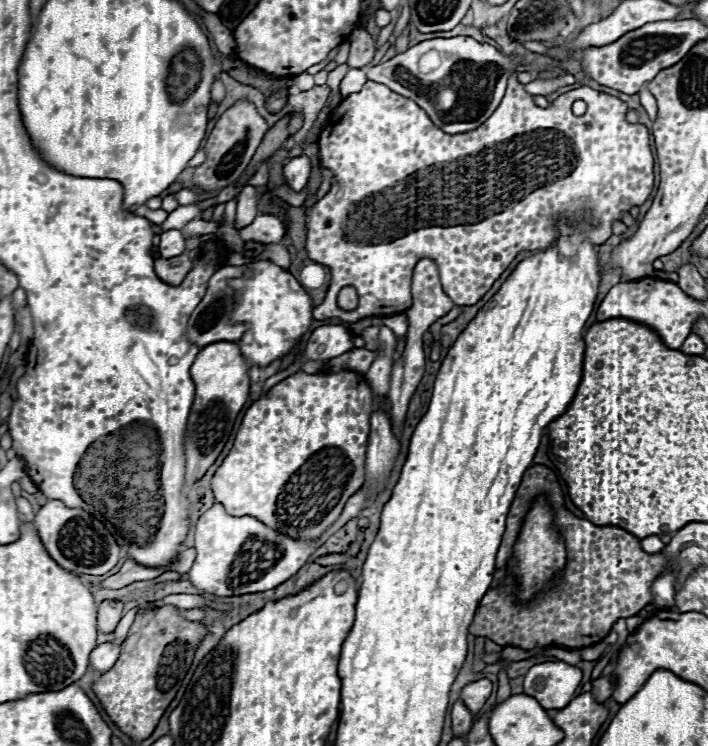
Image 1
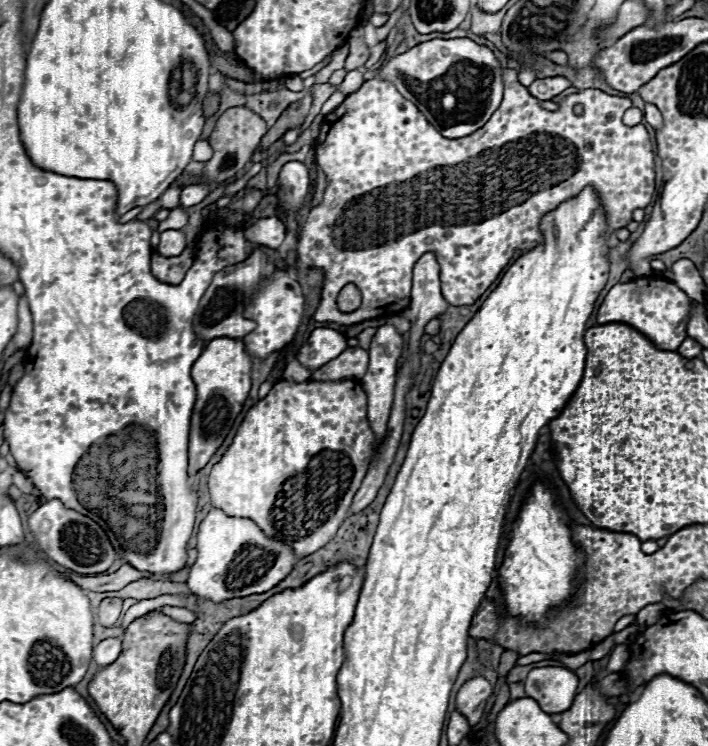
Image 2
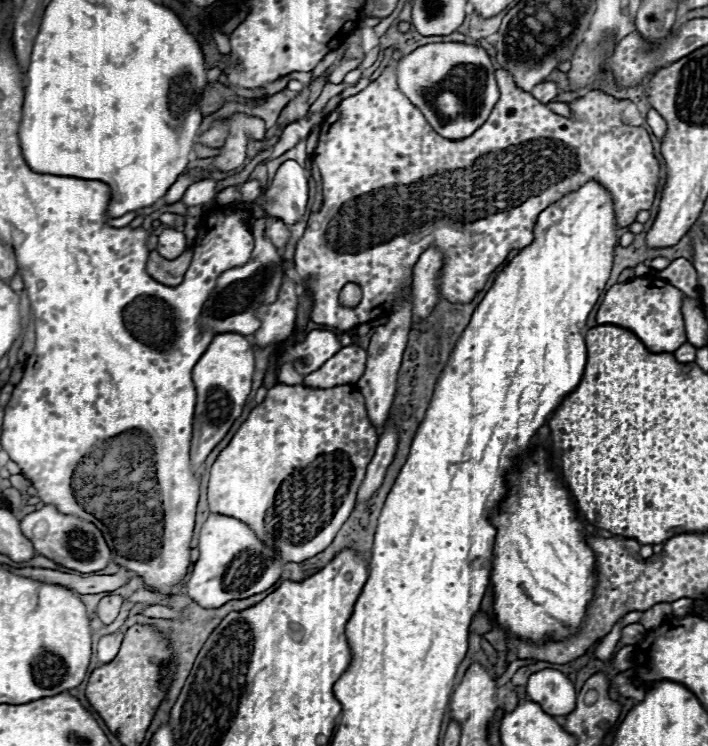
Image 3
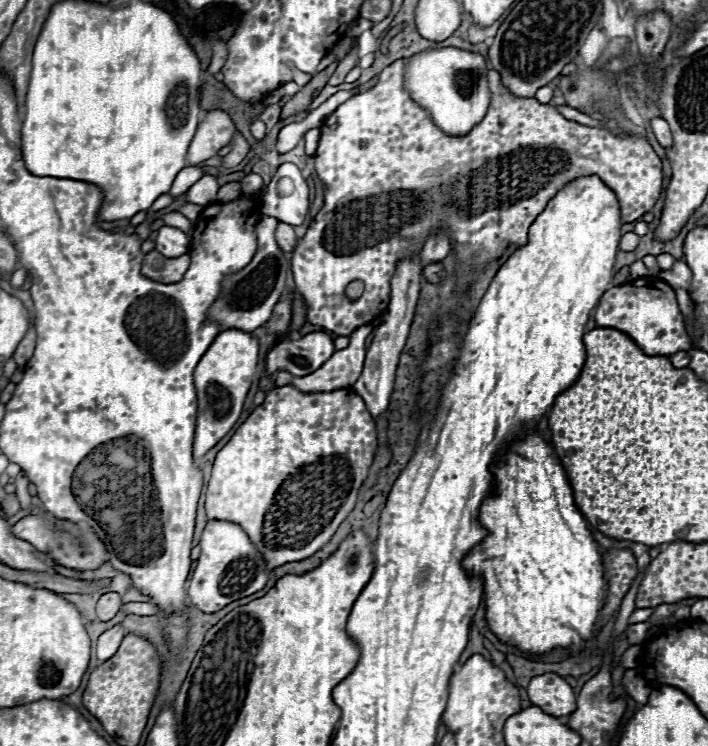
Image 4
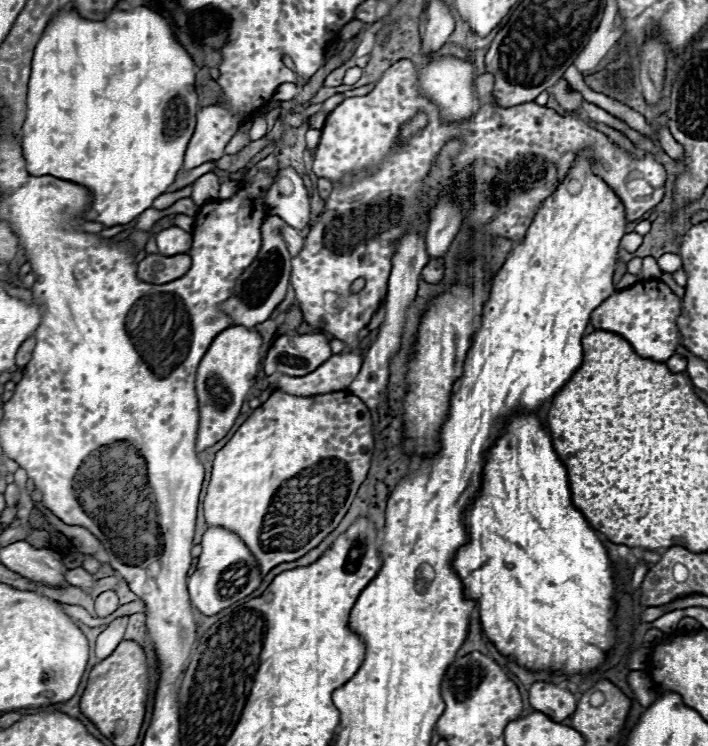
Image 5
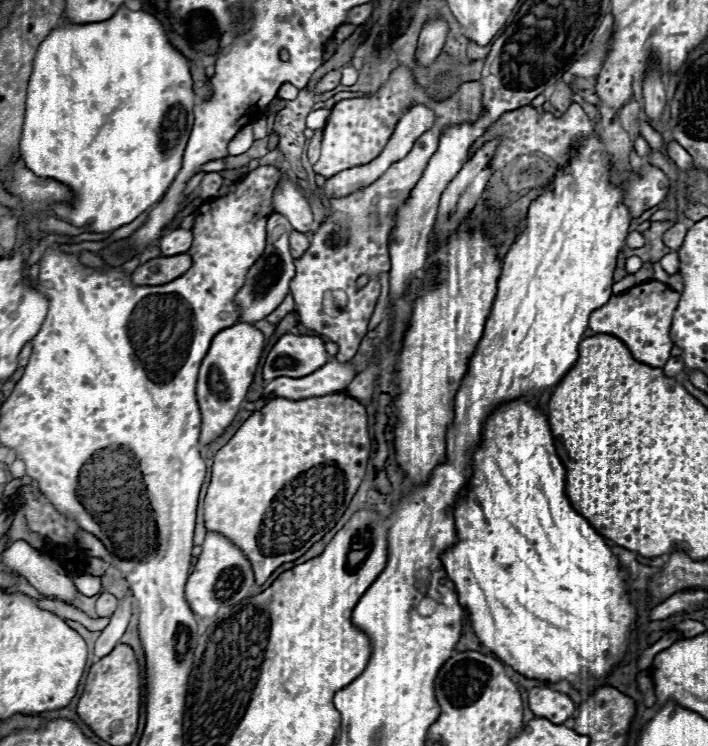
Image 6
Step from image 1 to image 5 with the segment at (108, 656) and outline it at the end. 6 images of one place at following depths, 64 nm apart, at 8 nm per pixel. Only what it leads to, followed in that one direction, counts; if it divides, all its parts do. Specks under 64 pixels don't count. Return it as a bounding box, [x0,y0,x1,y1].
[96,616,128,660]

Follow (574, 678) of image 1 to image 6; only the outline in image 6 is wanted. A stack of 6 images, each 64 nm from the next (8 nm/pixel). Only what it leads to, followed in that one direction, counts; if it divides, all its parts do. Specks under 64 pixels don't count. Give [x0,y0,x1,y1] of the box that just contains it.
[528,688,576,724]

